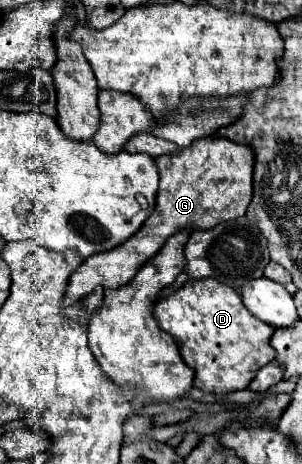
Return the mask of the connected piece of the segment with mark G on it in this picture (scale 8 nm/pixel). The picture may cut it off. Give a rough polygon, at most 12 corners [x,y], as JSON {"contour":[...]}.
{"contour":[[204,137],[158,157],[152,215],[82,261],[62,309],[118,289],[186,227],[244,217],[254,157]]}

